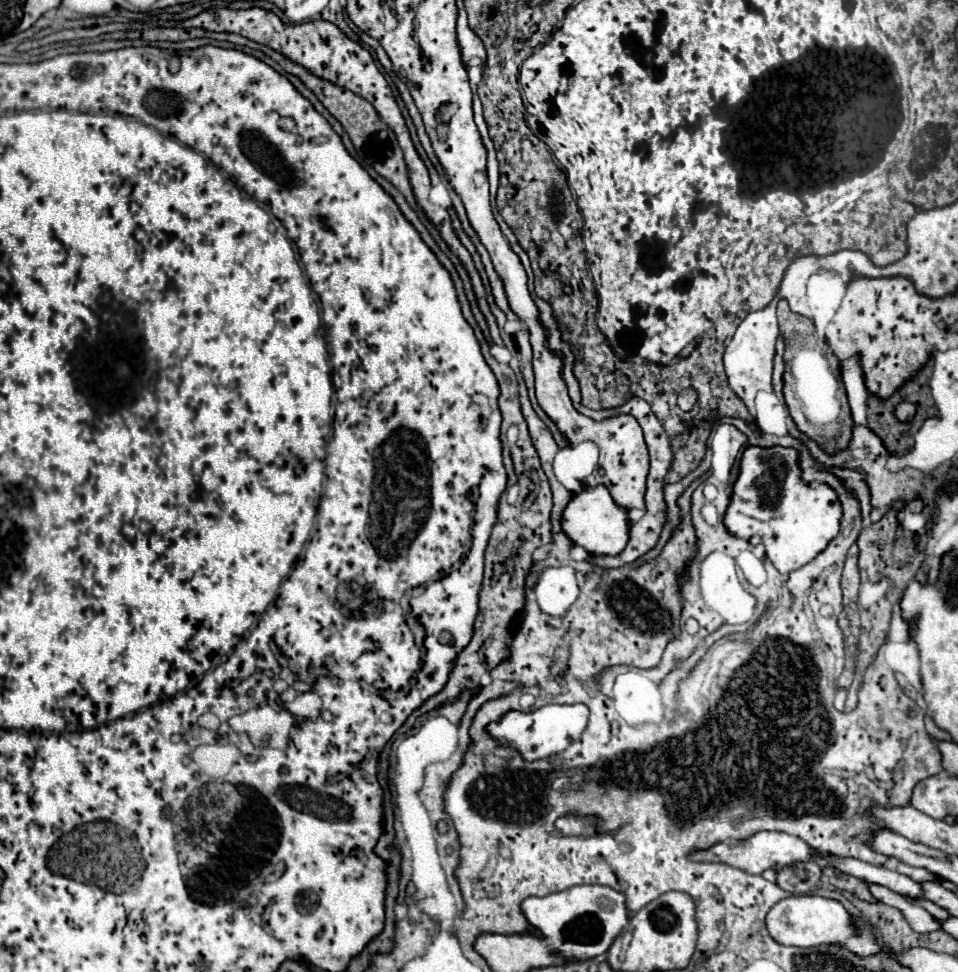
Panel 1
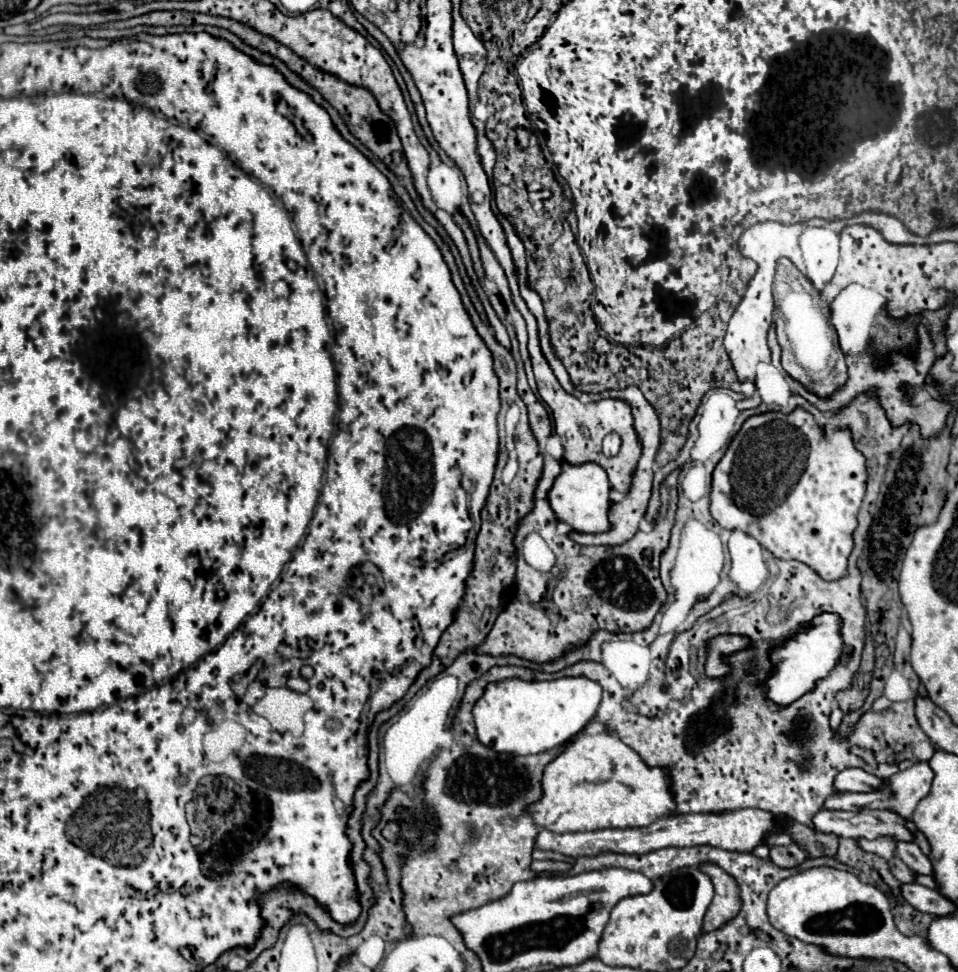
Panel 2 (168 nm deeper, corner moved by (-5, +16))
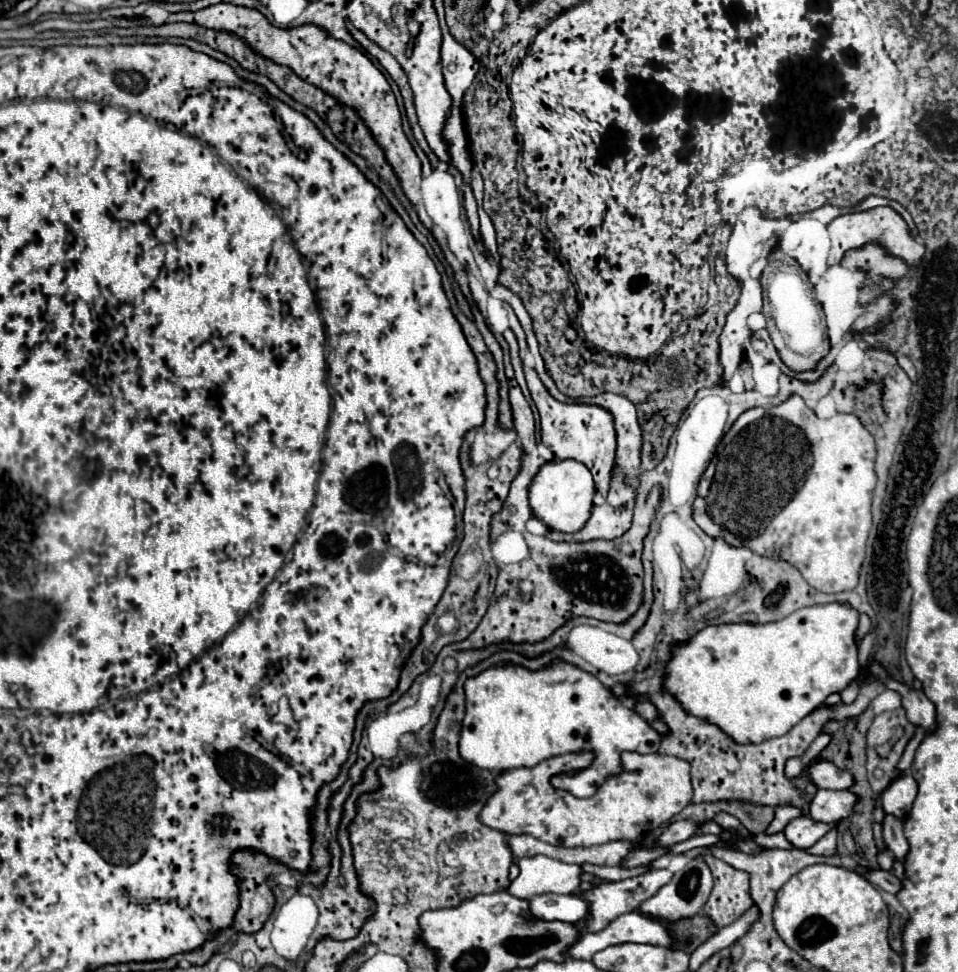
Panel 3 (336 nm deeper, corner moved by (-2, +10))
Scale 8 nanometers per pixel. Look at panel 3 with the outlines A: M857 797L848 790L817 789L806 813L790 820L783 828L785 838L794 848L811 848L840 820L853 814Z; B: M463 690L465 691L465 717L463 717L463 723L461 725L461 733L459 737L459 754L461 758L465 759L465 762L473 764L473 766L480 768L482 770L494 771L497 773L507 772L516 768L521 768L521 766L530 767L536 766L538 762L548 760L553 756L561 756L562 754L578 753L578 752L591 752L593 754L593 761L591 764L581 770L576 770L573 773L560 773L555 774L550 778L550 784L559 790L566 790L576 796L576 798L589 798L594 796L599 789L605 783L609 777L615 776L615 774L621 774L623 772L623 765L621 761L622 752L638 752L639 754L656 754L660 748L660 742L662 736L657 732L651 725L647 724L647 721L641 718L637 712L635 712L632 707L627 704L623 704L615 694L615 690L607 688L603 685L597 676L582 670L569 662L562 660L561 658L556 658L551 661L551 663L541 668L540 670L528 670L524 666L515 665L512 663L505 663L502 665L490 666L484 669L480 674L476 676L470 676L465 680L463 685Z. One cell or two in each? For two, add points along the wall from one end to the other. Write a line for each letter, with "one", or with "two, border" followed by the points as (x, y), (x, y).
A: two, border (806, 813), (816, 821), (823, 821), (832, 826)
B: one

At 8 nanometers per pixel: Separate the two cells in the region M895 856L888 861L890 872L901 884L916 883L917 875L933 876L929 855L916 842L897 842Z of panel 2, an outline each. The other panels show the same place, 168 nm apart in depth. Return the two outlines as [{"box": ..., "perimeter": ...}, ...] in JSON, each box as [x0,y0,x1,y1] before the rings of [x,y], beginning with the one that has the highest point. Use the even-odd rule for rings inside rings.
[{"box":[895,841,933,876],"perimeter":[[[915,841],[897,842],[895,853],[916,875],[933,876],[929,855],[925,855]]]},{"box":[888,854,916,884],"perimeter":[[[895,854],[890,861],[888,861],[890,872],[893,876],[901,882],[901,884],[913,884],[916,883],[916,877],[914,871],[909,868],[902,860]]]}]

